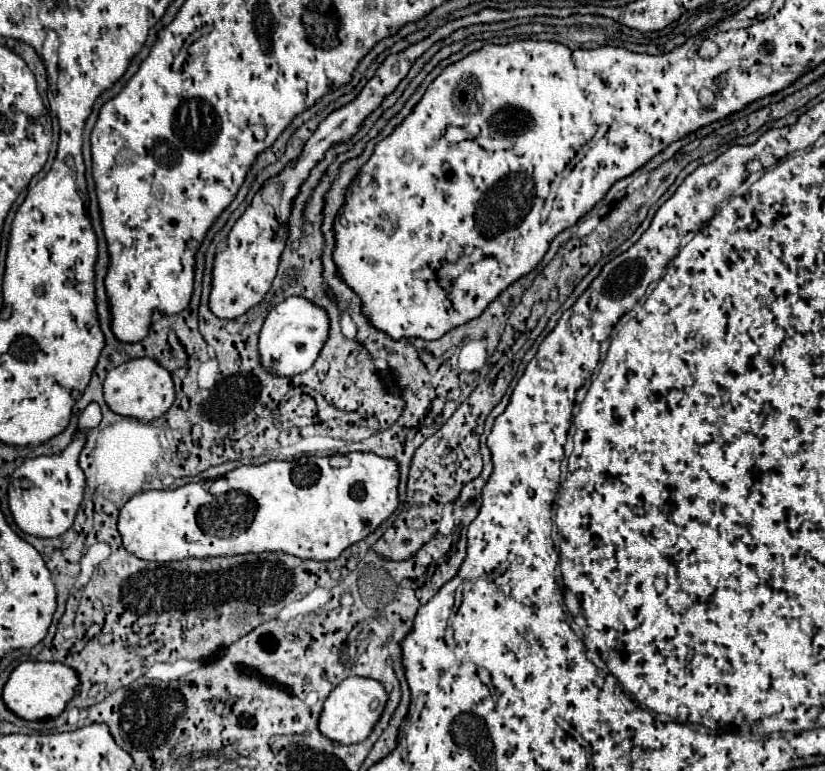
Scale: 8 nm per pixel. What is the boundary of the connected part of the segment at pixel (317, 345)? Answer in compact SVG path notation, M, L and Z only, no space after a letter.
M287 297L275 305L259 333L259 357L265 371L277 377L293 377L305 373L317 359L329 331L329 319L323 309L307 301L305 297Z

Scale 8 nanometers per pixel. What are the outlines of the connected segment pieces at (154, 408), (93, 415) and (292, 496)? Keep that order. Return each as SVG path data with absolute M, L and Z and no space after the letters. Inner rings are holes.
M143 357L143 359L131 359L111 369L103 383L103 397L109 409L117 415L135 417L139 421L153 421L159 419L173 405L175 389L169 371L163 369L157 361Z
M91 403L79 417L77 425L77 435L69 443L69 447L59 453L59 455L49 455L49 457L35 457L27 459L21 467L17 467L11 475L11 483L17 489L9 489L9 511L13 515L15 525L35 537L51 539L63 535L75 521L77 509L83 499L83 489L85 489L85 475L77 465L79 453L83 449L83 443L87 443L85 431L99 427L101 423L101 411L97 403Z
M349 453L347 455L349 465L347 467L331 467L329 457L301 457L297 461L269 461L263 465L243 465L233 471L229 471L225 477L219 477L207 485L207 481L199 483L187 483L179 489L173 491L147 491L141 495L131 497L121 513L119 513L119 523L117 531L121 533L123 547L145 561L157 561L157 563L167 563L167 561L181 561L187 557L219 557L219 555L241 555L241 553L263 553L263 551L283 551L289 555L295 555L299 559L311 559L311 561L333 561L337 559L349 545L355 545L357 541L363 541L367 535L371 535L385 519L391 517L391 513L397 509L397 483L399 483L399 471L397 463L393 459L383 459L375 453Z

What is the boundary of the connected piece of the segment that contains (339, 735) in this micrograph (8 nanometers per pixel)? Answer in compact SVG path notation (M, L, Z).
M347 677L329 693L323 705L323 711L319 715L321 735L341 745L353 745L363 741L371 733L377 719L381 717L385 701L387 701L387 691L379 681L365 677Z

